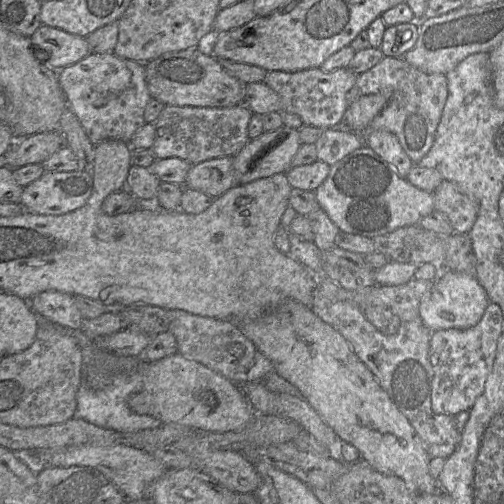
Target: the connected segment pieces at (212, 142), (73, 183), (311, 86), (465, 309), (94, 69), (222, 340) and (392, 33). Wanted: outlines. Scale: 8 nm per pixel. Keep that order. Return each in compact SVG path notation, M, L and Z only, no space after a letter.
M166 105L153 122L156 134L150 150L157 159L176 157L191 165L220 157L233 157L250 140L248 125L252 114L245 105L223 108Z
M90 170L45 171L38 179L23 187L19 204L32 213L61 215L83 206L92 188Z
M318 67L297 72L268 71L263 82L280 96L282 112L298 115L304 125L327 129L342 124L348 108L347 94L357 78L358 75L349 67L331 72Z
M441 269L433 286L420 304L420 318L432 332L446 329L468 329L478 324L489 304L489 298L475 275Z
M113 52L90 53L75 64L57 71L57 76L67 106L74 112L94 145L106 139L122 140L128 143L134 133L145 124L144 110L151 95L146 83L144 63L120 58Z
M168 310L168 315L168 331L177 341L178 354L203 364L238 385L261 381L267 374L274 372L273 363L232 320L199 316L183 310Z
M418 21L399 23L385 29L380 50L384 56L402 57L418 39Z

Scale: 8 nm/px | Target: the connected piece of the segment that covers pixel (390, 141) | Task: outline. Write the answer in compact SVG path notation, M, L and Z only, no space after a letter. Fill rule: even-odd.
M369 129L366 145L388 162L403 178L407 178L414 163L402 148L397 137L386 130Z

